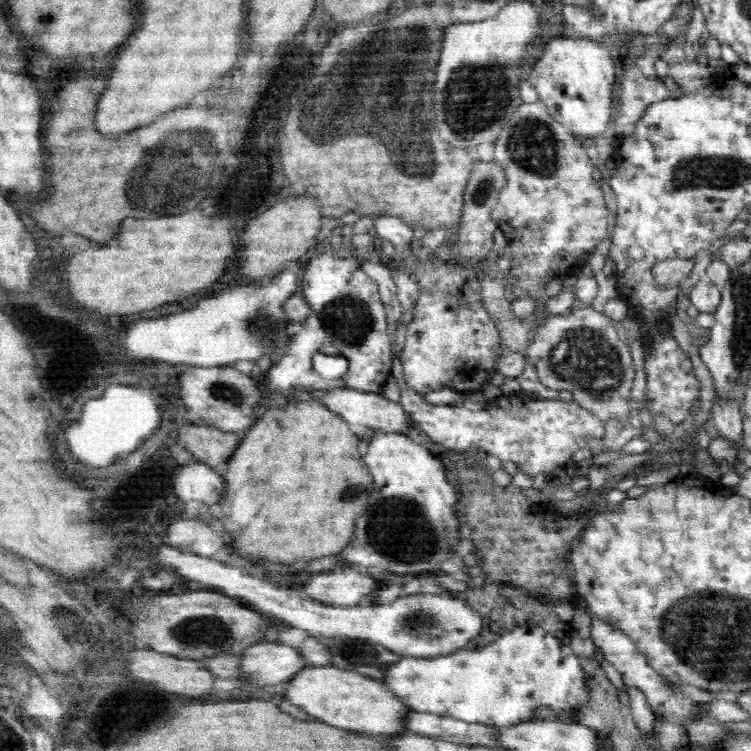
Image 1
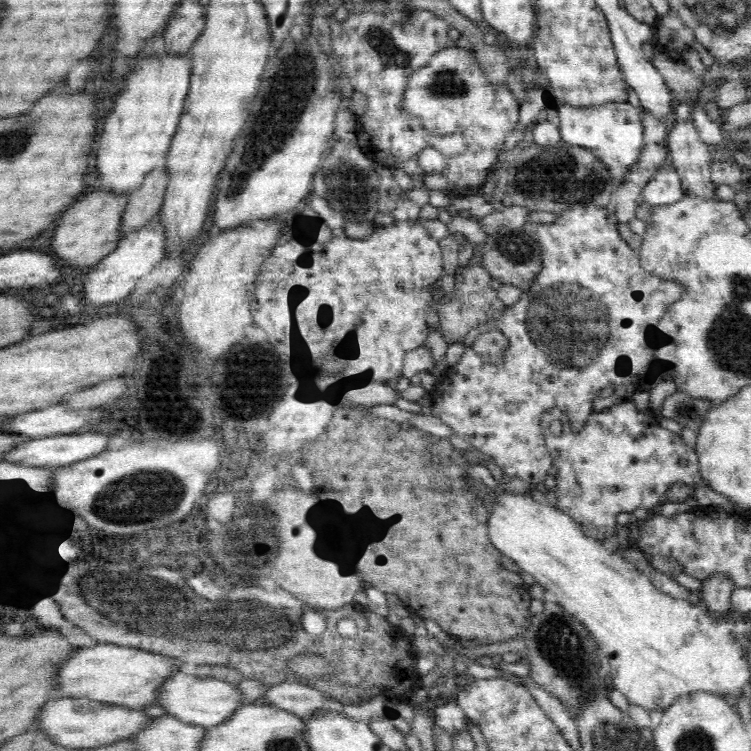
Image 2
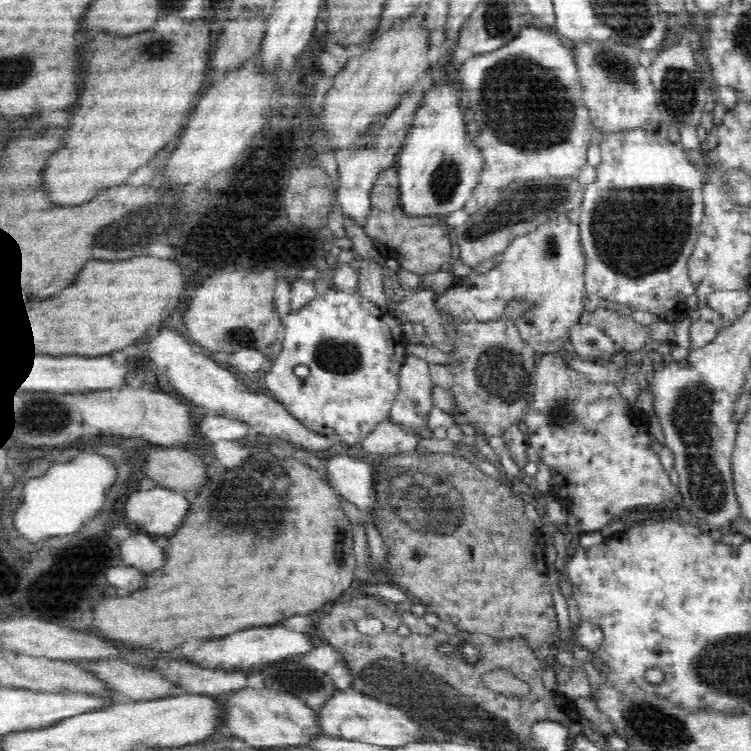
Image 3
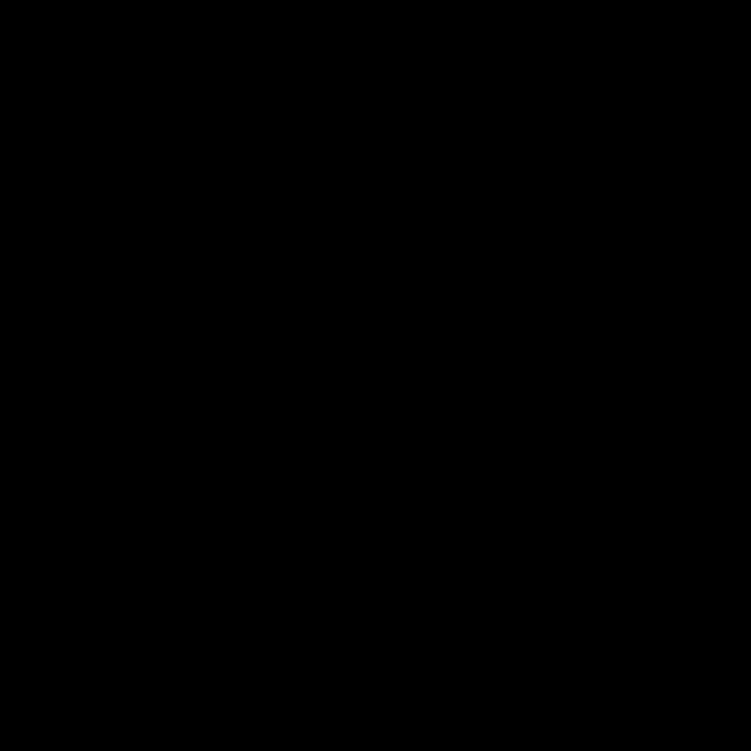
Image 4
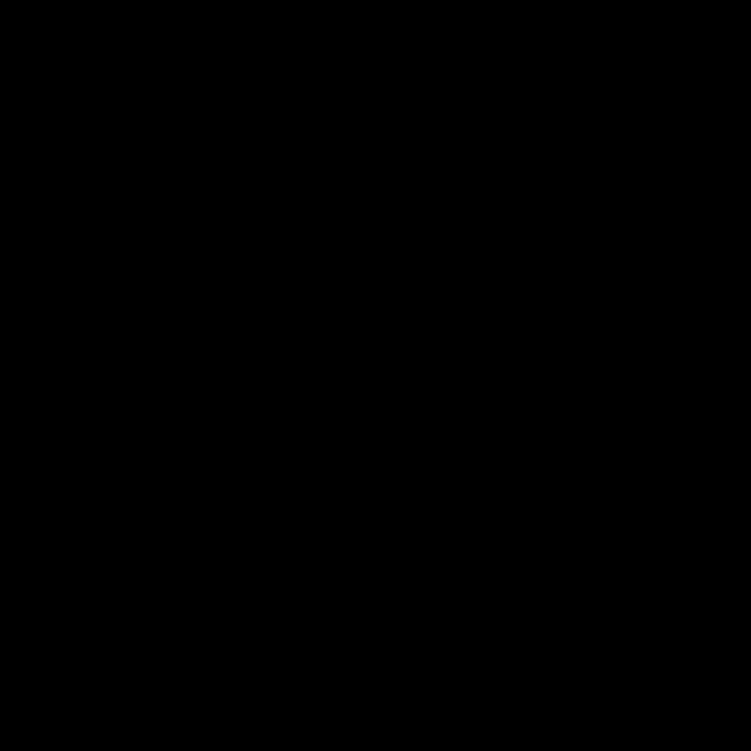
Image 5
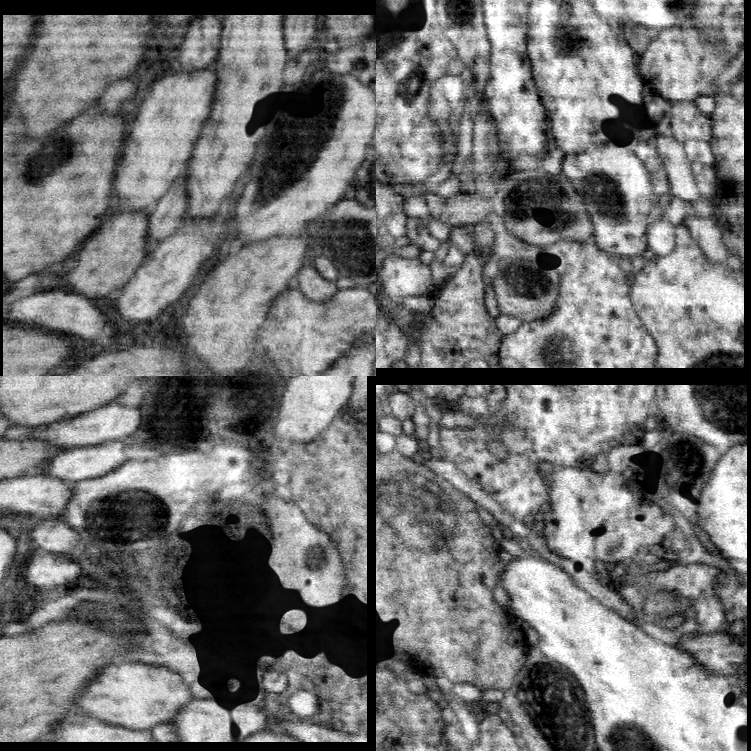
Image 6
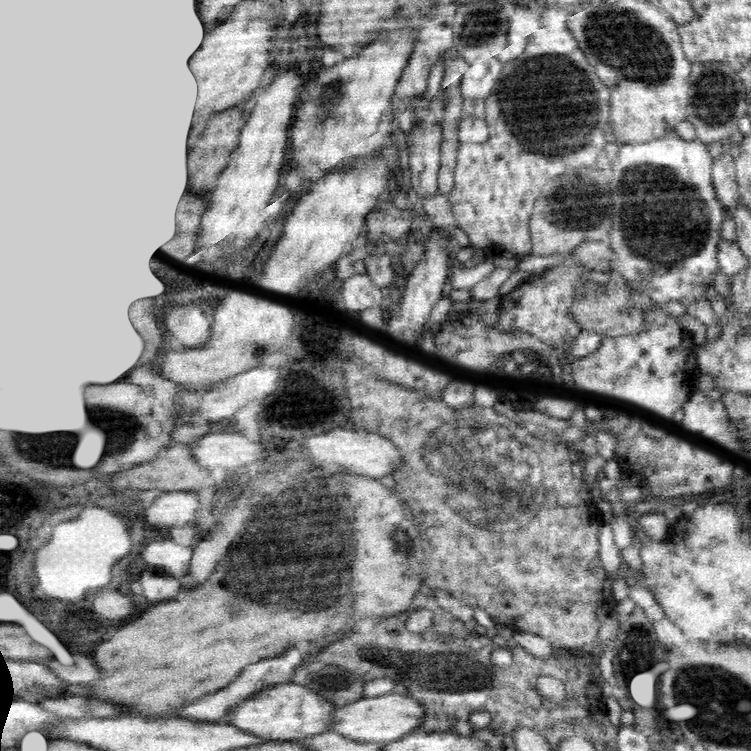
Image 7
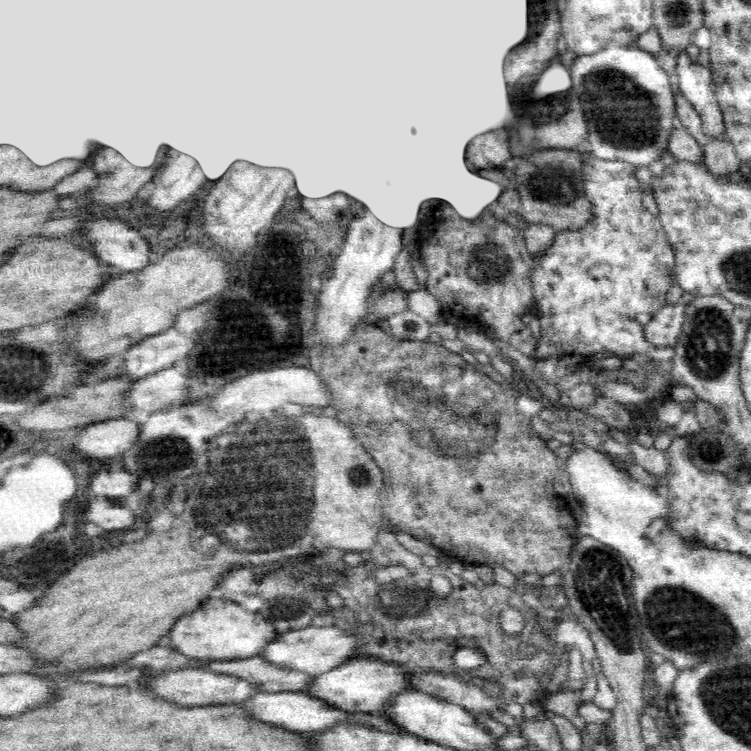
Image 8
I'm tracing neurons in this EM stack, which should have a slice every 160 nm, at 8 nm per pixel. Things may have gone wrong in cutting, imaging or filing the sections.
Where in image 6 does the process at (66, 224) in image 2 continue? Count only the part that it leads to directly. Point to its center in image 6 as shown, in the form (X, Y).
(108, 261)

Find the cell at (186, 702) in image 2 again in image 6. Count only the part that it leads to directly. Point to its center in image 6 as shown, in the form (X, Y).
(207, 724)

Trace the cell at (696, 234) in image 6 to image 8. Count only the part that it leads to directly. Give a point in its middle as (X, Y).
(722, 159)

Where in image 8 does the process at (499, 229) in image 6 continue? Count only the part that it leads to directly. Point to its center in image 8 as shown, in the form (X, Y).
(565, 159)

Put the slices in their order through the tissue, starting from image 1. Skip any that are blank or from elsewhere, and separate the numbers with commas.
1, 3, 7, 8, 6, 2

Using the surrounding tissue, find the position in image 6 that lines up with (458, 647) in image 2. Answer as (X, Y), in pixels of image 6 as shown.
(442, 696)

